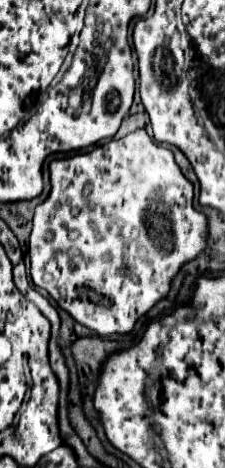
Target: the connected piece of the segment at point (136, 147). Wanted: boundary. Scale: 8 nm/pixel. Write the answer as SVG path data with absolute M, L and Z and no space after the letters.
M135 129L133 133L121 137L121 139L111 139L105 145L95 147L89 153L77 153L71 157L55 159L49 165L49 179L51 179L51 193L49 197L35 209L33 217L33 231L29 239L29 255L31 255L31 277L33 283L41 289L45 289L61 309L65 309L73 319L77 319L81 325L87 329L95 331L99 337L109 337L109 335L121 335L121 333L131 333L135 323L149 311L153 309L161 299L165 299L171 291L171 281L173 277L181 271L181 267L189 261L193 261L205 247L207 247L207 217L199 213L193 207L193 183L181 173L179 165L173 159L173 153L151 141L145 129Z

